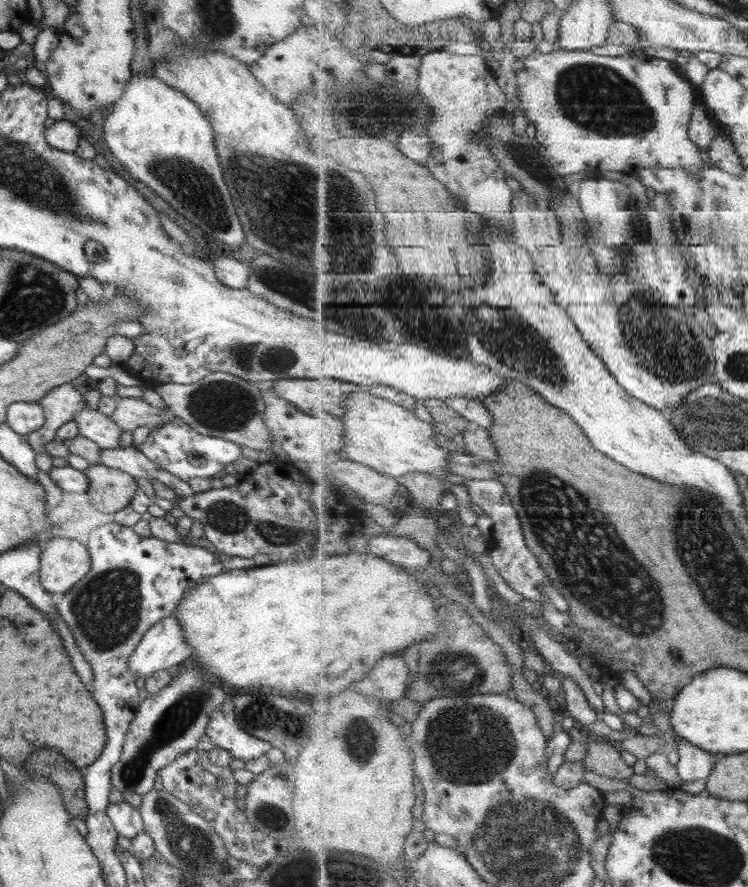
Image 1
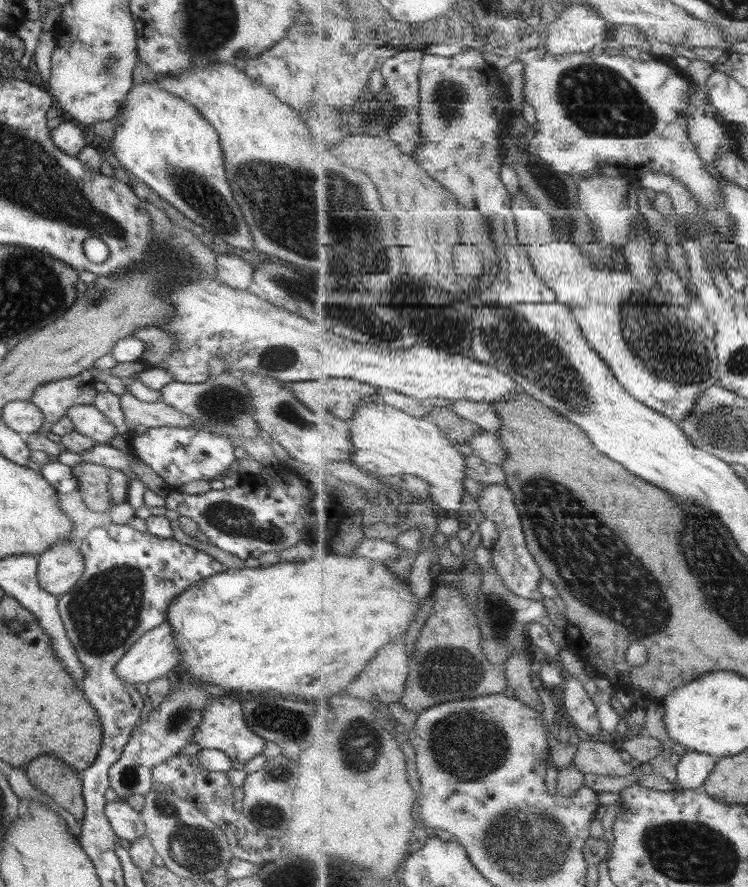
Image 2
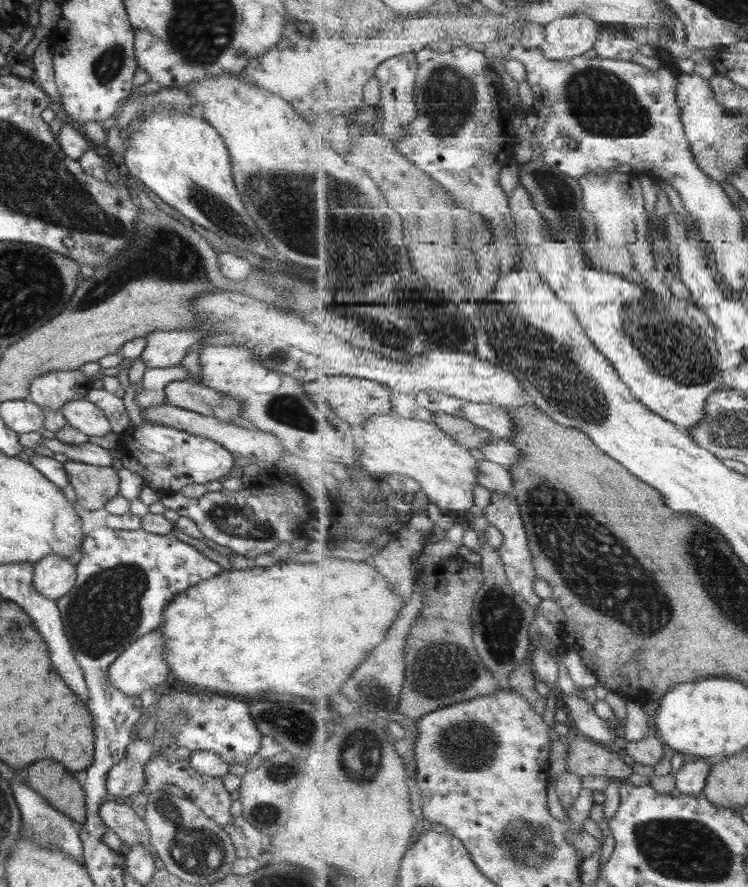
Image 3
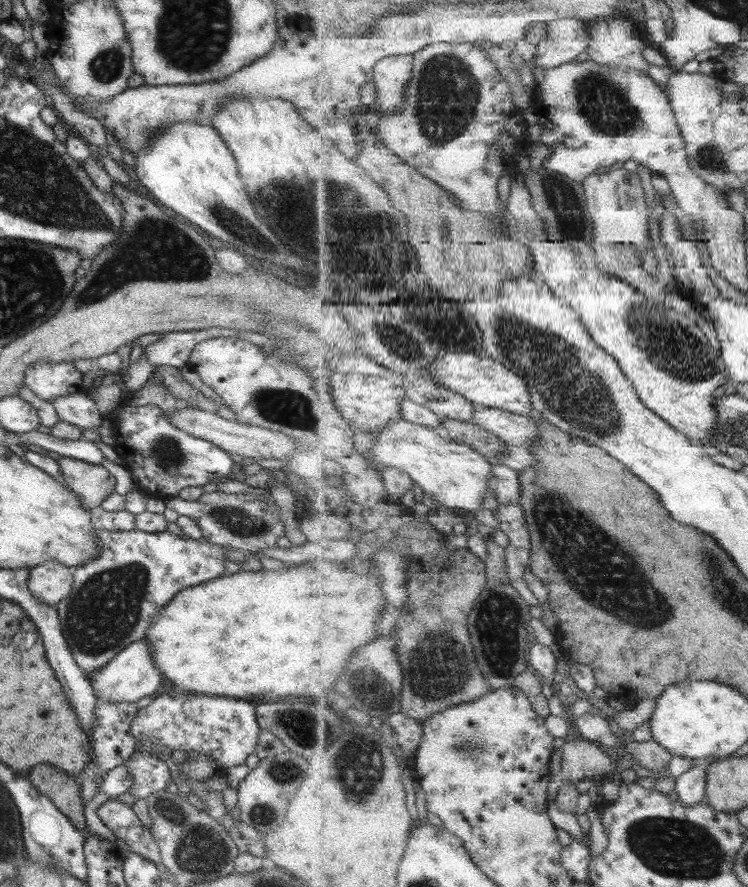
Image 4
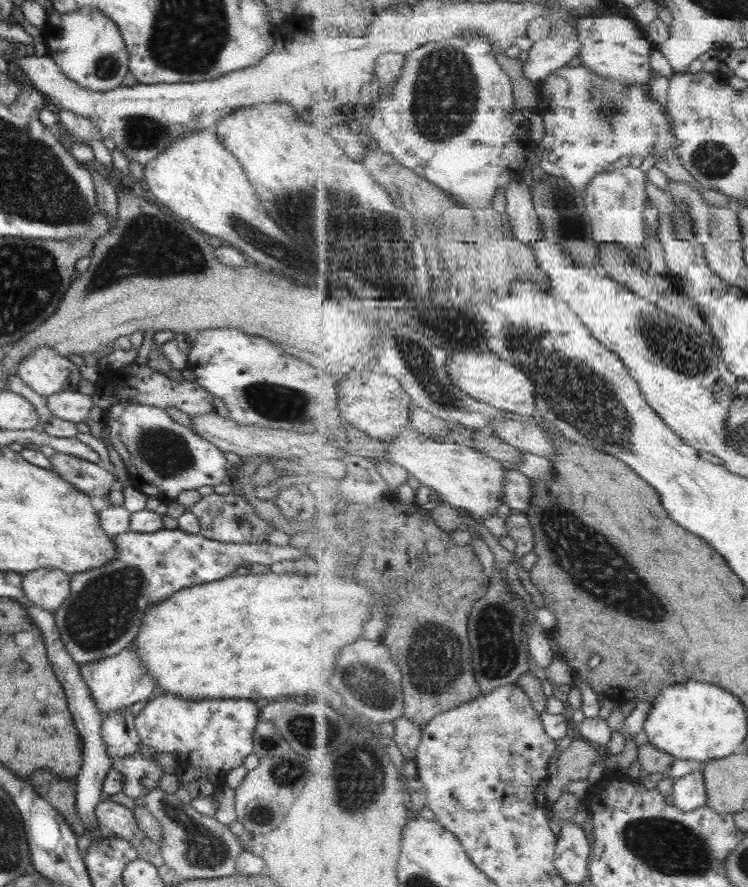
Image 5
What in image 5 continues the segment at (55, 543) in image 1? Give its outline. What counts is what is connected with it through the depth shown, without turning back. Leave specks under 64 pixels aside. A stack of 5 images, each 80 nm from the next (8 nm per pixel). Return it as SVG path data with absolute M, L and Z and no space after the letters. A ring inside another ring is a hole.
M39 568L22 576L21 591L37 608L57 610L70 594L70 575L54 568Z

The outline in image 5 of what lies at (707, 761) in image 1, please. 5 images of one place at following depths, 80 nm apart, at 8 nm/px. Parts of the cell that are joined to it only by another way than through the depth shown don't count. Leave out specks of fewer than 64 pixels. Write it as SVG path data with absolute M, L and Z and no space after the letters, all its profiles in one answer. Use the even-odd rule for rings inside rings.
M703 769L673 779L673 804L679 810L697 810L708 804L708 794Z

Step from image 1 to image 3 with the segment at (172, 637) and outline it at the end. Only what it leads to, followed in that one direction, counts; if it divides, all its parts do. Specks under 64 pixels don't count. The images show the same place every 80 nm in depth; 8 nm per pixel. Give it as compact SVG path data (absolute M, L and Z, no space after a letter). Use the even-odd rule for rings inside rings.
M158 630L136 638L106 670L106 679L110 686L125 696L139 696L143 690L155 690L162 686L167 676L167 665L163 661L164 644Z

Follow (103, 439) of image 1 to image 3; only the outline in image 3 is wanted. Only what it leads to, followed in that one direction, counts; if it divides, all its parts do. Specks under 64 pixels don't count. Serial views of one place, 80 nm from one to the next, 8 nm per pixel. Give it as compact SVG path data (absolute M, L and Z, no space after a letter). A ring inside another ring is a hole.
M86 398L65 402L59 410L65 417L67 425L76 428L87 437L103 436L110 430L103 411Z

